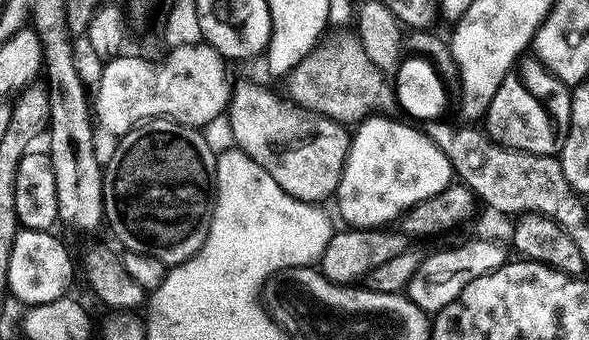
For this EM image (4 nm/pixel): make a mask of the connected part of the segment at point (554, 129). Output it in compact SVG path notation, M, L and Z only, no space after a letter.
M517 73L506 74L495 96L491 96L491 104L483 119L483 129L487 137L507 150L522 150L528 154L535 154L533 144L541 144L549 146L547 154L560 155L569 130L561 130L559 124L569 124L569 120L563 120L557 114L553 114L551 102L555 102L555 96L555 90L527 90Z

